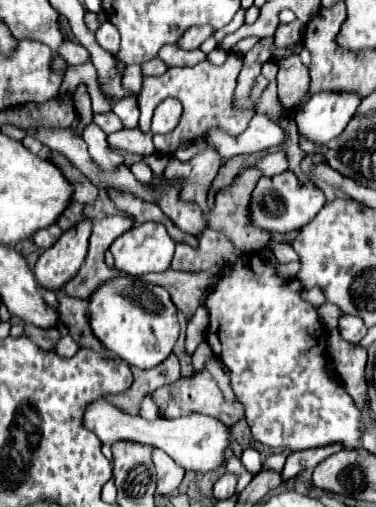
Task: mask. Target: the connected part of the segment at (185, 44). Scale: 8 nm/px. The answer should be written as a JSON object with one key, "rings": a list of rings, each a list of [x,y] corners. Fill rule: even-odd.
{"rings":[[[190,26],[186,32],[184,32],[184,38],[180,38],[178,46],[182,50],[196,50],[214,30],[210,26]]]}

